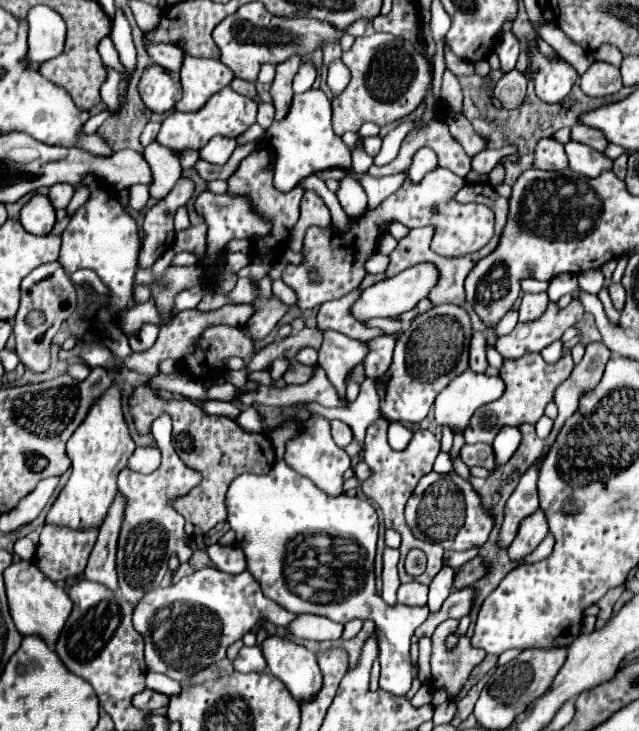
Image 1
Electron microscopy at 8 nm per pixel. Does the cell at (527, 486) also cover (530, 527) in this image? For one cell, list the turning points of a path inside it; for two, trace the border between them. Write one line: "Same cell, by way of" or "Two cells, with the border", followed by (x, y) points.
Two cells, with the border (507, 549), (516, 538), (523, 518), (528, 517), (529, 514), (537, 511), (537, 508), (540, 507)

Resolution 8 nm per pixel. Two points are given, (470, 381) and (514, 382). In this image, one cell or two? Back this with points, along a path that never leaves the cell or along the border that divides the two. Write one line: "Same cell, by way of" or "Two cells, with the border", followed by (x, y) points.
Two cells, with the border (463, 433), (469, 425), (473, 414), (481, 406), (494, 402), (503, 395), (505, 383), (499, 375)

